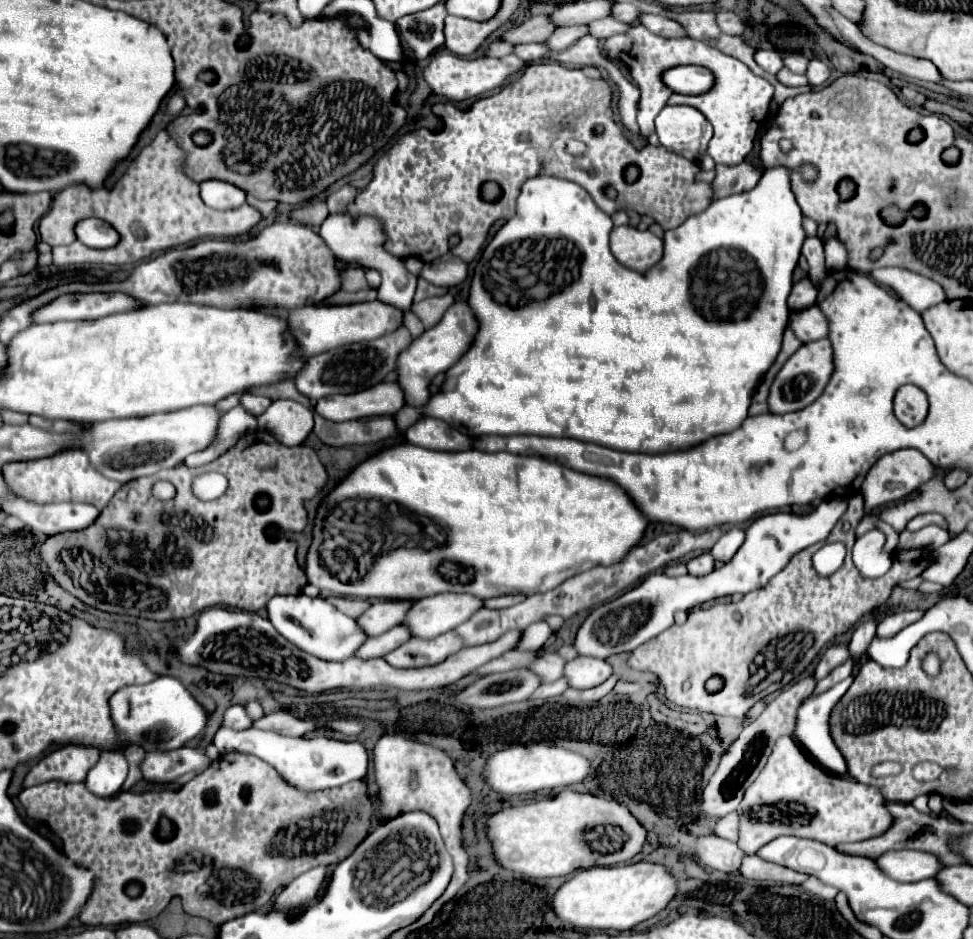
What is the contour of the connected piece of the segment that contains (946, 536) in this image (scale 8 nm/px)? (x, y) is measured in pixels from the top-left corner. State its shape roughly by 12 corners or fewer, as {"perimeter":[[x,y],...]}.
{"perimeter":[[939,526],[903,530],[897,548],[937,550],[951,534]]}

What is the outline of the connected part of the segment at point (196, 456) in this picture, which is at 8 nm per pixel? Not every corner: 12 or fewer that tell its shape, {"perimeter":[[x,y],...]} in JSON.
{"perimeter":[[235,406],[219,418],[215,440],[189,454],[191,468],[219,458],[257,428],[255,416]]}

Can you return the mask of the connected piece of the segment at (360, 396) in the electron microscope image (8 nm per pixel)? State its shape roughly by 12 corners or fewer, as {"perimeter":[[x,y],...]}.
{"perimeter":[[397,382],[321,398],[315,412],[331,422],[393,416],[405,396]]}

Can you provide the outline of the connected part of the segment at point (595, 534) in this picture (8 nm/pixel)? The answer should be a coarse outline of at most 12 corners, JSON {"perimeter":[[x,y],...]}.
{"perimeter":[[387,448],[319,506],[309,584],[549,592],[647,518],[537,456]]}

